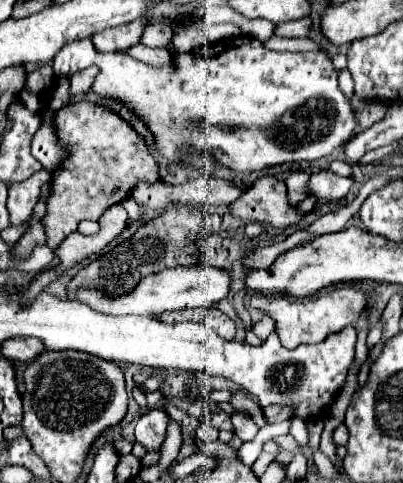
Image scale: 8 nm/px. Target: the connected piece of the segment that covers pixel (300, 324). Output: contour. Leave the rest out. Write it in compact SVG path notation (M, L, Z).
M348 286L348 288L342 288L342 292L340 288L332 288L330 292L320 294L320 298L310 298L310 300L294 300L288 296L274 296L274 294L270 298L250 296L248 304L260 314L266 314L276 322L276 334L282 346L292 350L292 348L298 348L300 344L318 344L326 340L326 336L346 326L354 326L362 310L370 306L370 292Z

